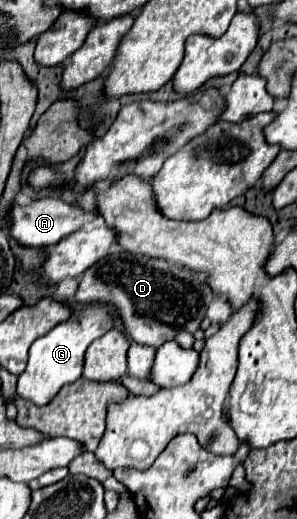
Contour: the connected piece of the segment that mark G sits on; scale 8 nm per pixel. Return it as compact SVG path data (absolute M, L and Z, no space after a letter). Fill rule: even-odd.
M102 306L74 312L74 318L70 318L70 322L60 322L58 326L54 326L44 338L38 338L30 346L28 366L18 376L18 386L16 386L18 396L36 404L36 406L50 404L54 400L54 396L62 390L62 386L72 384L82 376L86 348L96 338L106 334L110 328L112 328L112 320L108 316L108 310Z

